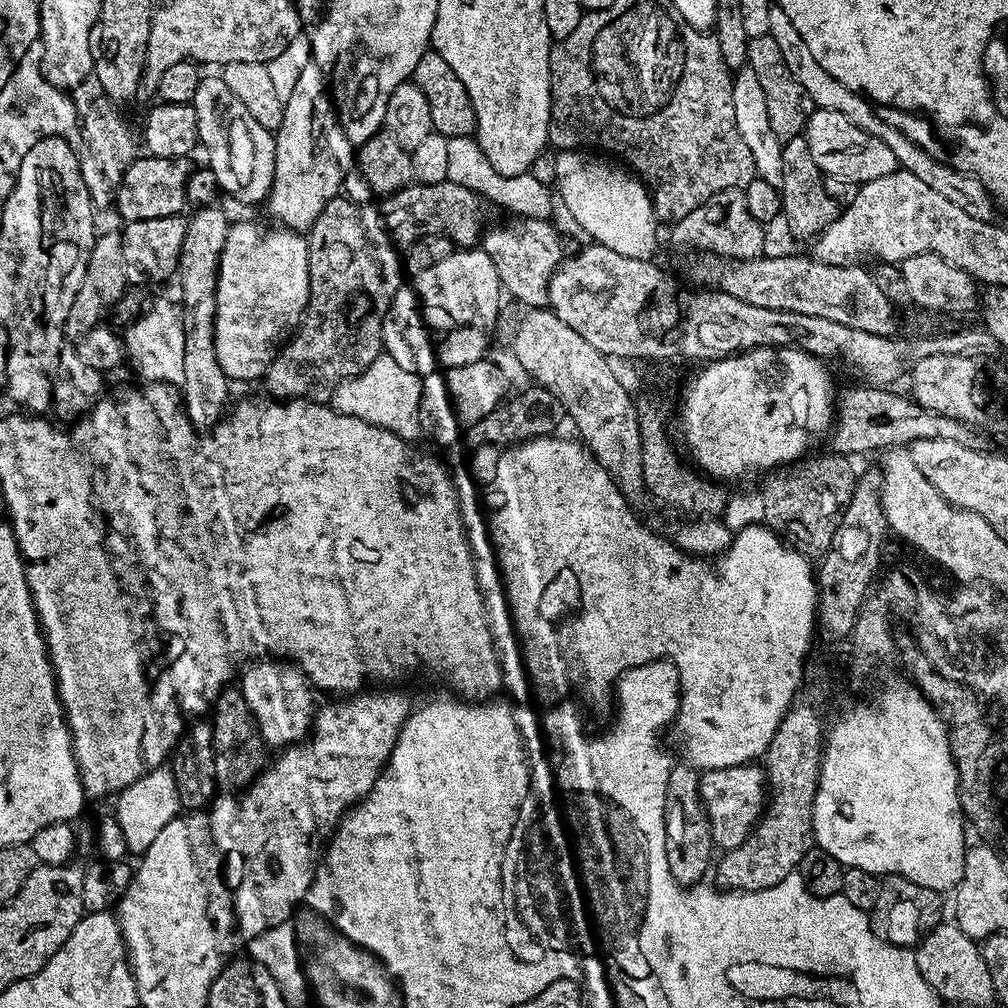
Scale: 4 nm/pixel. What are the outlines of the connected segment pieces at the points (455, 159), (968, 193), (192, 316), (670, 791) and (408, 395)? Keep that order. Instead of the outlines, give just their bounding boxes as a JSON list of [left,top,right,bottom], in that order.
[[448,137,553,222],[768,6,994,221],[178,207,230,430],[664,765,714,887],[330,354,424,438]]

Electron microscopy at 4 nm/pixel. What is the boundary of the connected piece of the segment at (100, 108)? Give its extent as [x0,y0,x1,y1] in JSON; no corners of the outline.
[78,98,138,209]

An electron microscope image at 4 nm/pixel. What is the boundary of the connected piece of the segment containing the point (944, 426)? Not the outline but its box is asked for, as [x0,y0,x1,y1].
[831,386,977,454]

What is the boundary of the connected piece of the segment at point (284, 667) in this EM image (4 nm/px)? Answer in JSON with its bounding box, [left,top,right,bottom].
[238,658,314,750]

